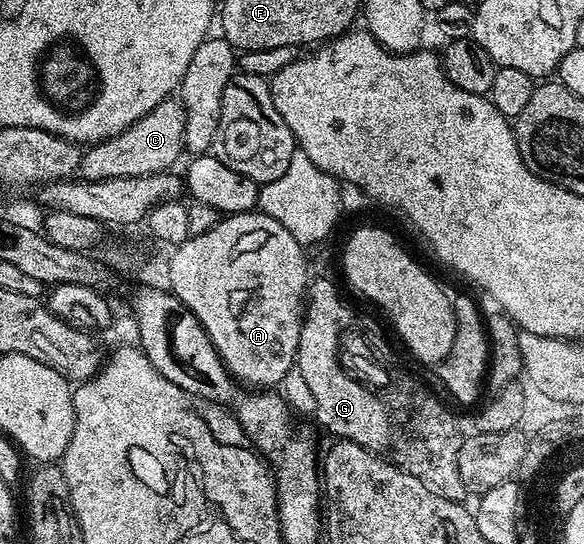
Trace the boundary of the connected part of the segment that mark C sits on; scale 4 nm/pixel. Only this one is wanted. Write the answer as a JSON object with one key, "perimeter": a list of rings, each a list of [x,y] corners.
{"perimeter":[[[169,99],[158,103],[129,129],[105,141],[89,144],[80,159],[79,176],[85,181],[101,181],[107,177],[141,177],[163,173],[173,168],[184,147],[184,108],[179,100]]]}

